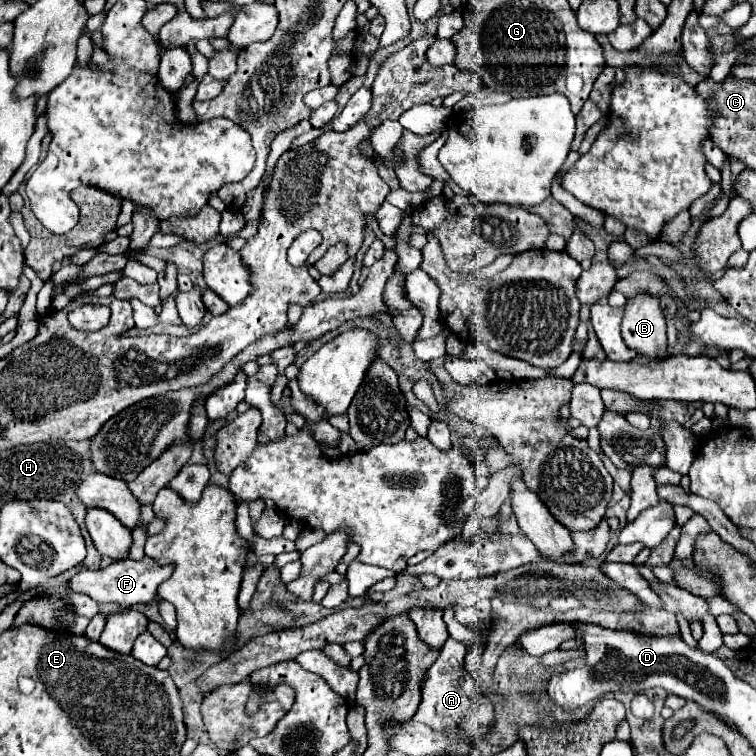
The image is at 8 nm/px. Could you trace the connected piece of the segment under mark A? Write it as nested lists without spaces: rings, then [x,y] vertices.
[[[448,638],[442,647],[439,661],[427,669],[427,677],[423,679],[423,693],[421,693],[421,703],[417,713],[413,715],[413,721],[425,723],[437,731],[445,731],[453,725],[463,727],[475,743],[479,743],[485,733],[491,729],[493,723],[493,705],[485,697],[479,695],[479,685],[471,676],[465,676],[465,647],[459,641]]]

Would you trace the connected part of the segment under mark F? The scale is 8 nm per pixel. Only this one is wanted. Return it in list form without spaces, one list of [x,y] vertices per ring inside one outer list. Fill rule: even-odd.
[[[143,557],[139,561],[133,559],[123,559],[123,561],[115,561],[105,569],[97,569],[97,571],[79,571],[73,579],[71,579],[71,587],[73,591],[79,593],[87,593],[91,599],[95,599],[97,603],[115,603],[123,609],[129,609],[133,605],[139,603],[151,603],[157,601],[157,589],[159,585],[171,577],[173,573],[173,565],[159,565],[157,561],[151,561],[151,557]]]

